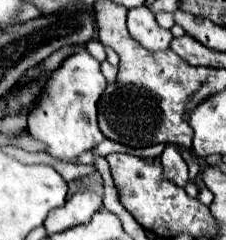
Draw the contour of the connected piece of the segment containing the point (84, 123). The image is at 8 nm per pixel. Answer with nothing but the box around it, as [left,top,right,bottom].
[29,47,107,161]

